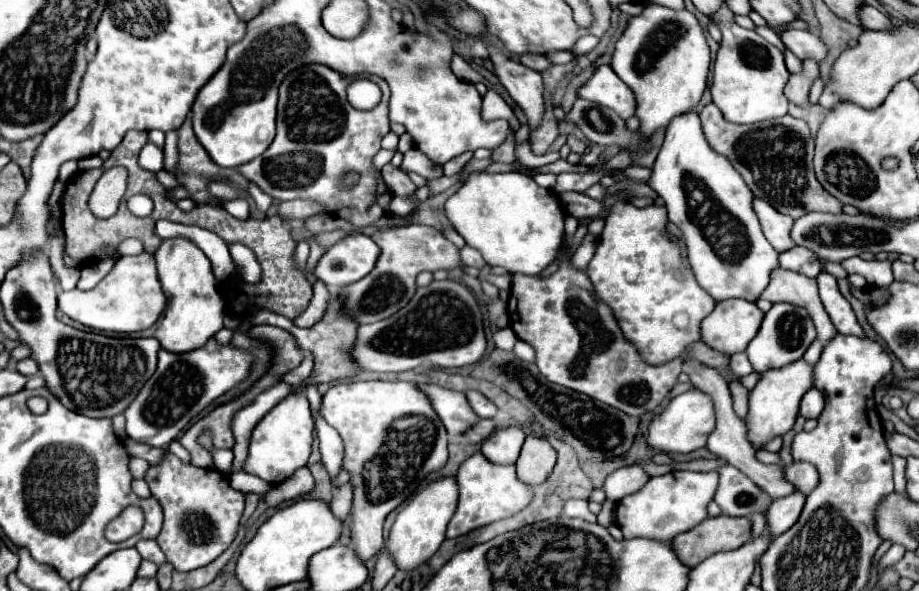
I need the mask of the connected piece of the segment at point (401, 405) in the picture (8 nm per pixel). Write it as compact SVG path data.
M410 381L338 383L322 397L320 413L344 443L342 469L350 473L354 489L350 547L368 561L384 547L382 525L388 513L410 499L430 473L446 465L446 429L428 395Z

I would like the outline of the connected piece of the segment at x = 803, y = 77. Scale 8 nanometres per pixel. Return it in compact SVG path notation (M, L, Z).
M804 59L802 61L802 71L794 73L784 89L788 101L796 103L796 105L808 105L808 91L812 87L812 83L818 77L818 63L814 59Z

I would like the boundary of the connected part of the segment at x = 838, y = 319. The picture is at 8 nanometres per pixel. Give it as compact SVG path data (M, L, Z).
M820 273L816 277L816 281L818 281L818 287L820 287L820 299L824 303L824 309L830 315L838 333L854 335L854 337L866 337L864 329L856 321L856 315L854 315L850 303L838 291L836 279L830 273Z

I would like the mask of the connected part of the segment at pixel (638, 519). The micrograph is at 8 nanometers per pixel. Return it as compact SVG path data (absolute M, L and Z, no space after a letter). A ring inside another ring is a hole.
M672 471L662 477L652 477L640 491L622 497L616 503L616 525L622 529L624 539L646 537L654 541L670 541L682 531L690 531L702 523L708 513L706 507L718 489L718 473ZM674 531L674 533L672 533Z

